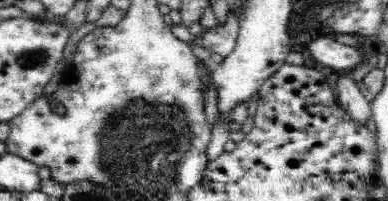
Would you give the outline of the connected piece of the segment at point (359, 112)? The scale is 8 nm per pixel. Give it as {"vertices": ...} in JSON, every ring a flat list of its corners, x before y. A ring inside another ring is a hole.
{"vertices":[[339,75,337,80,337,103,358,124,366,124,372,116,370,101,361,94,352,76]]}

